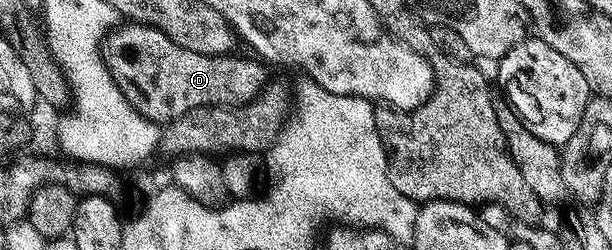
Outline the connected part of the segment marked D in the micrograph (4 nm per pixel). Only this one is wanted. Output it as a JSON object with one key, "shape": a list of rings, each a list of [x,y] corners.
{"shape":[[[123,21],[111,27],[103,38],[102,54],[128,105],[158,125],[172,123],[198,107],[239,107],[255,99],[269,82],[268,68],[258,58],[193,53],[193,49],[181,49],[177,41],[169,41],[161,29],[144,23]]]}

